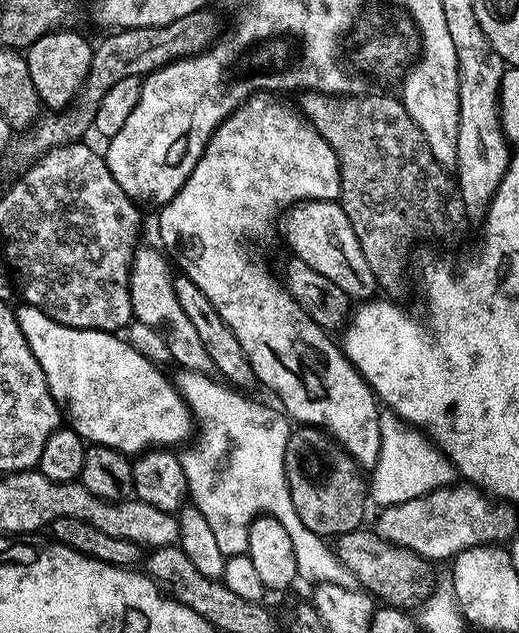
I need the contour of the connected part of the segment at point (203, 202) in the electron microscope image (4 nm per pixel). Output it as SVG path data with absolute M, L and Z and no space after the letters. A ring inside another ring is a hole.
M268 92L252 95L252 97L247 98L247 100L213 132L210 140L206 144L206 148L202 152L202 156L198 160L198 164L194 164L194 172L190 172L186 184L182 184L182 188L169 202L165 202L159 207L161 242L159 242L159 245L163 247L167 257L171 259L175 265L176 262L180 265L180 274L190 279L194 284L198 284L198 288L202 288L202 292L206 292L210 304L214 304L214 312L218 312L218 316L222 316L222 320L226 320L226 328L230 328L230 332L234 332L234 336L238 336L238 344L242 344L242 352L246 352L246 360L250 360L259 385L261 387L263 385L268 386L269 392L277 398L275 401L282 407L283 413L287 415L293 423L314 426L323 430L325 434L335 438L336 441L343 446L344 451L355 460L357 467L371 468L376 465L376 461L380 455L380 416L382 410L378 405L376 393L368 386L368 381L352 367L352 362L344 355L343 349L341 349L337 343L336 346L332 343L333 335L325 330L323 326L319 326L317 322L296 303L296 299L293 298L291 292L286 289L285 283L281 281L281 279L279 282L279 280L248 251L248 241L260 242L263 238L271 236L272 225L274 225L275 222L277 225L278 219L281 217L282 211L285 208L291 208L298 202L313 202L314 200L334 202L337 201L340 196L340 169L338 168L336 154L330 148L330 144L326 144L324 137L313 128L312 123L304 117L299 109L293 108L293 110L291 110L290 107L283 106L276 98L279 97L273 96Z

